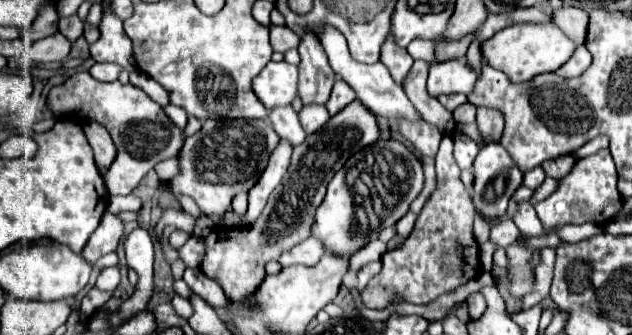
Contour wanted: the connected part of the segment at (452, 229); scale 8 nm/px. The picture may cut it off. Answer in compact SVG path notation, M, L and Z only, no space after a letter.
M444 136L436 154L436 190L424 204L420 220L416 220L404 248L382 256L380 274L376 274L368 282L368 288L364 288L360 294L364 306L384 310L394 296L400 296L412 304L428 304L440 294L452 292L466 284L480 272L478 244L472 236L472 220L476 210L472 206L472 196L460 182L460 168L452 156L452 144L452 138Z

